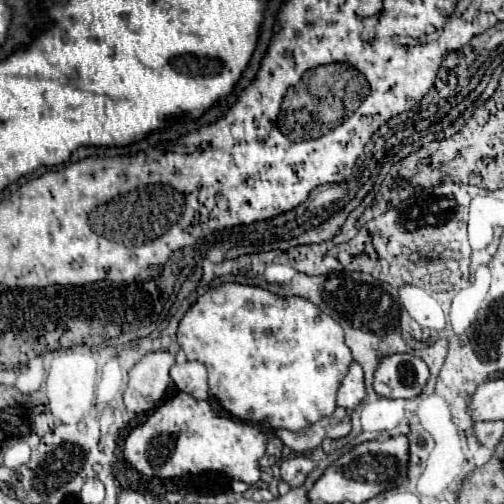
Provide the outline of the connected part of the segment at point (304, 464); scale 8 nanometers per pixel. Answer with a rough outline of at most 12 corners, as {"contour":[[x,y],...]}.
{"contour":[[306,455],[280,461],[282,479],[290,485],[302,485],[316,463]]}

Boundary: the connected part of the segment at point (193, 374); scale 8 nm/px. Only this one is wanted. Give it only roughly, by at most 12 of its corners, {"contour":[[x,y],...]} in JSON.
{"contour":[[176,363],[170,377],[180,391],[208,399],[206,367]]}

